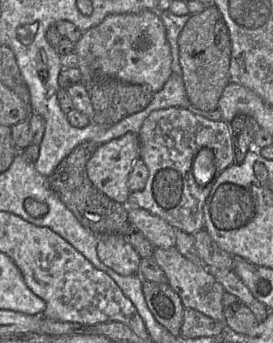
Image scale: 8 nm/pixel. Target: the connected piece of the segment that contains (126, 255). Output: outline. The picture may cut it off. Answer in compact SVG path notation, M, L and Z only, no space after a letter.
M122 234L97 236L99 260L120 275L139 275L141 257Z

